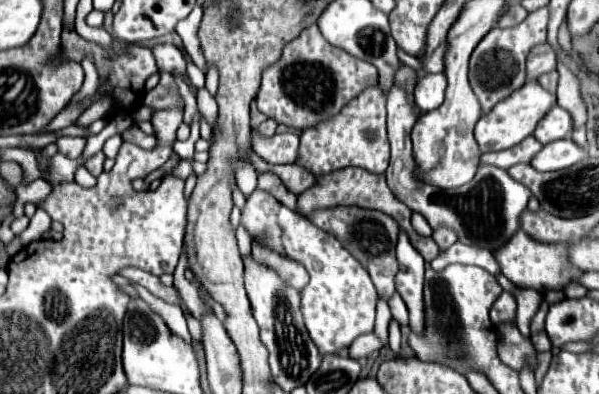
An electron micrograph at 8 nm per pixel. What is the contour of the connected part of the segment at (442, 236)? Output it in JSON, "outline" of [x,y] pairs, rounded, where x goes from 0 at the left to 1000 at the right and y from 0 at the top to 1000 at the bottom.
{"outline":[[[733,579],[723,589],[723,609],[733,624],[733,640],[743,640],[756,614],[763,614],[763,599],[756,599],[756,589],[750,589],[750,579]]]}

